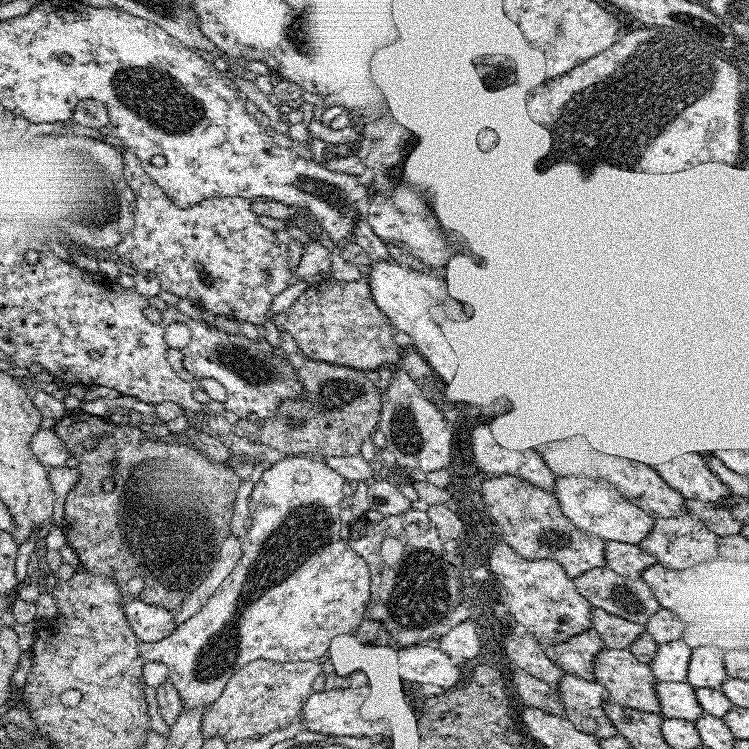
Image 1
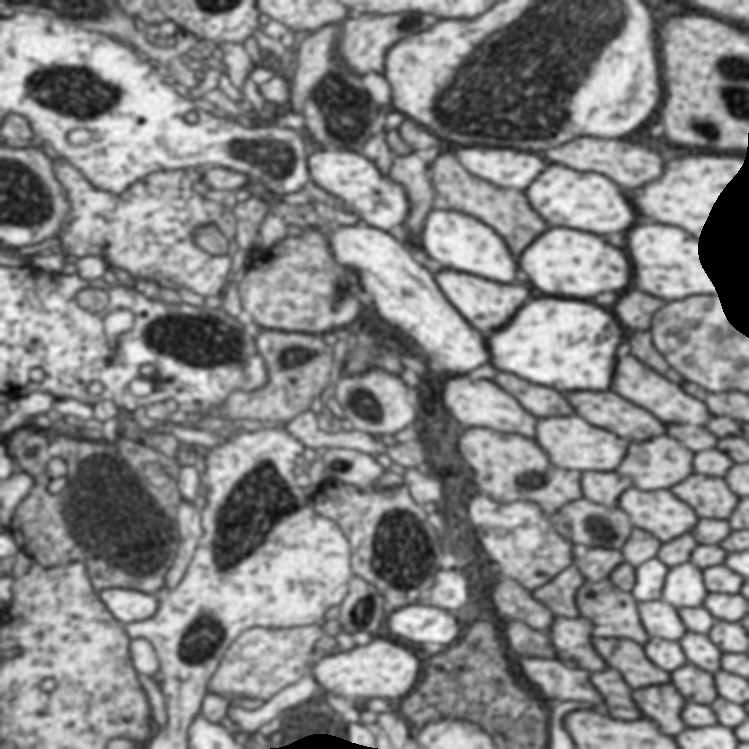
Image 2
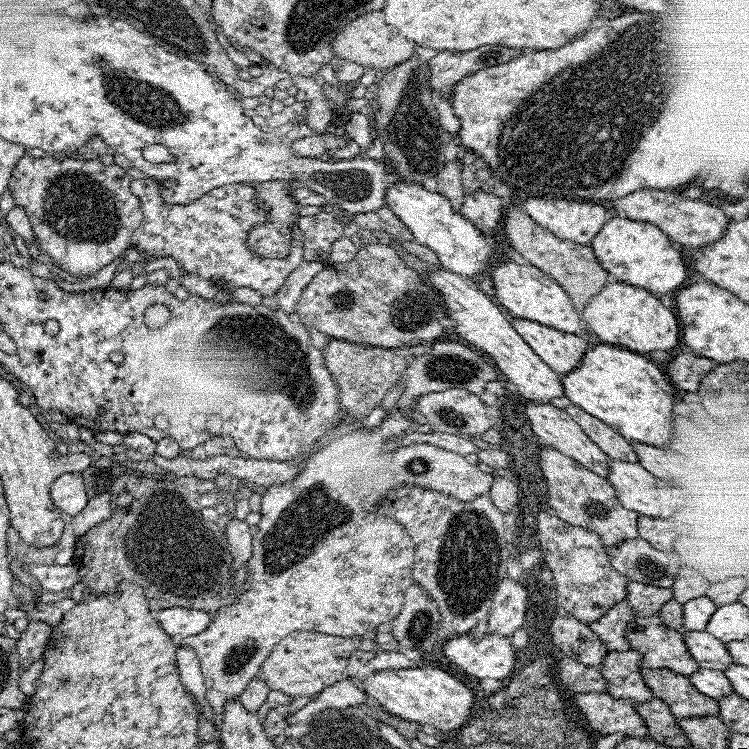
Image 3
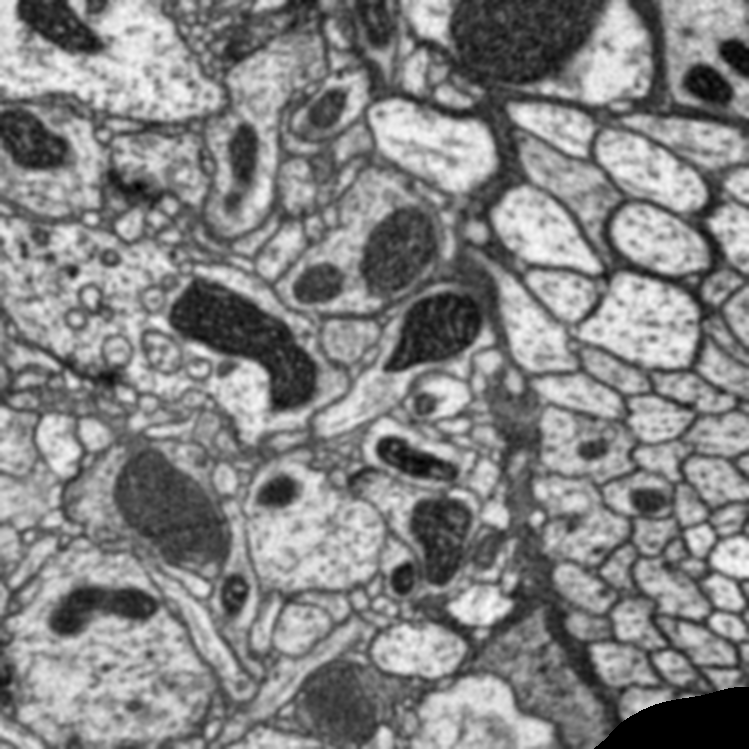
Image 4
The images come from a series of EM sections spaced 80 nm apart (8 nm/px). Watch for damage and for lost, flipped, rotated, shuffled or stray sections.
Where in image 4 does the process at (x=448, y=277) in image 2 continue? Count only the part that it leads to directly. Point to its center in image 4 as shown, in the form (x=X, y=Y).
(x=570, y=297)

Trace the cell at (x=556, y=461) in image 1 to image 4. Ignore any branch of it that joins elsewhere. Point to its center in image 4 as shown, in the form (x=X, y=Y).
(x=604, y=367)

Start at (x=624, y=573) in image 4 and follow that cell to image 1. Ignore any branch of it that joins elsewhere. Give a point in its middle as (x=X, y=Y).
(x=575, y=657)

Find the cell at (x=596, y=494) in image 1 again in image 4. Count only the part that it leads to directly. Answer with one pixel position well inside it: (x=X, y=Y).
(x=655, y=421)

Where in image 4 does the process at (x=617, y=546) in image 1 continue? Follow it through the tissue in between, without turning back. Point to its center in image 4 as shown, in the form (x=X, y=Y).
(x=667, y=458)

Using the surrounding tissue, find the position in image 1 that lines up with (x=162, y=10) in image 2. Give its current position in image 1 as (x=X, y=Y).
(x=254, y=40)

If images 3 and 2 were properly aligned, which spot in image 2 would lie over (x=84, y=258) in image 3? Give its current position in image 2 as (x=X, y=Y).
(x=16, y=235)

